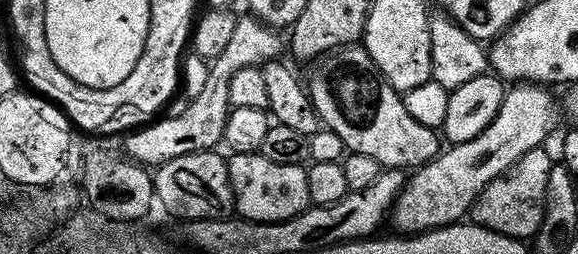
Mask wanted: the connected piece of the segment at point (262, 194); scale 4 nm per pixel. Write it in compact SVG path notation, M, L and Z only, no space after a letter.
M260 152L232 153L227 158L228 185L232 189L234 209L248 221L274 223L290 219L312 204L308 186L308 170L304 165L274 163Z

